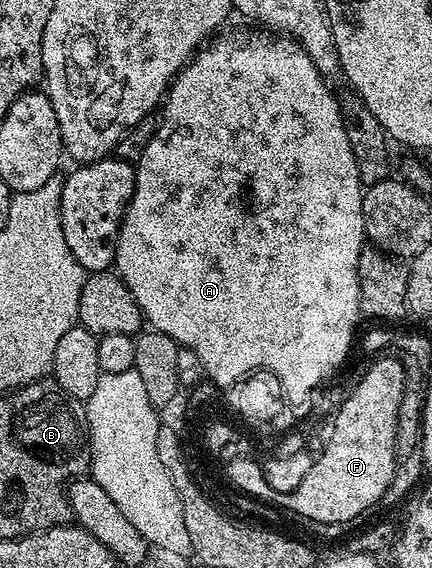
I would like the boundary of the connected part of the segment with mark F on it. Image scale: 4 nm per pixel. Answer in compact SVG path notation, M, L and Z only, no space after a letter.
M374 357L373 363L365 370L365 375L357 382L357 387L345 398L345 403L337 410L333 418L333 431L329 434L329 443L321 455L313 459L310 471L302 478L302 482L293 491L295 508L292 513L307 518L310 523L322 522L335 524L352 523L352 518L360 516L364 510L380 503L384 494L392 484L392 476L397 468L397 421L399 420L399 404L405 395L405 364L400 357Z

